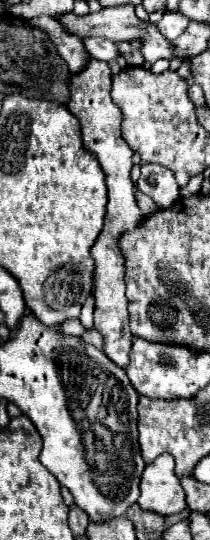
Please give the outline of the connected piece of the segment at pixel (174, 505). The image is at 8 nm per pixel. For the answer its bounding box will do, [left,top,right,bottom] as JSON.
[138,456,188,516]

